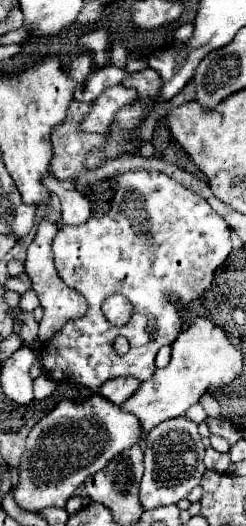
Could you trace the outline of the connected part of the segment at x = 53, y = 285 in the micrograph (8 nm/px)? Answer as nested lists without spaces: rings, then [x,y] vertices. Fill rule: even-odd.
[[[44,217],[40,223],[38,223],[38,233],[34,237],[34,241],[30,243],[28,247],[28,255],[26,255],[26,273],[30,275],[32,279],[32,289],[36,291],[38,299],[40,299],[40,305],[44,309],[44,317],[40,321],[40,341],[46,341],[52,337],[54,331],[58,331],[68,319],[74,319],[74,317],[80,317],[86,313],[88,309],[88,303],[86,299],[74,291],[74,289],[68,289],[62,279],[58,277],[58,271],[54,267],[54,261],[52,261],[52,241],[58,233],[58,225],[54,221],[50,221],[48,217]]]

